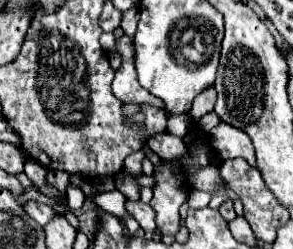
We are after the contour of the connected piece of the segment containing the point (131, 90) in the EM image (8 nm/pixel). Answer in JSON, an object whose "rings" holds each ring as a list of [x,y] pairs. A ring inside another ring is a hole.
{"rings":[[[124,34],[116,40],[116,50],[122,54],[122,66],[116,72],[116,78],[112,82],[114,96],[120,98],[124,104],[144,104],[146,102],[146,104],[162,108],[164,104],[138,84],[134,58],[132,58],[132,44],[128,42],[128,36]]]}

